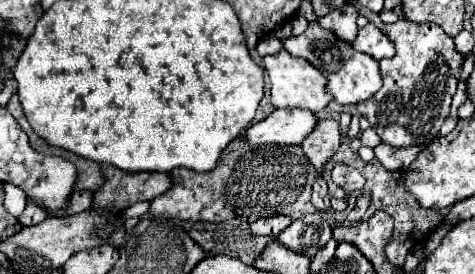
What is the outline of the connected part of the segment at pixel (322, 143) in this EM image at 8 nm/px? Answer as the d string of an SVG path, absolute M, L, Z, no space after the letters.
M327 118L317 124L317 128L313 130L313 136L309 136L301 146L305 156L309 156L311 163L321 170L337 152L341 142L343 142L343 136L339 130L339 122L333 118Z

